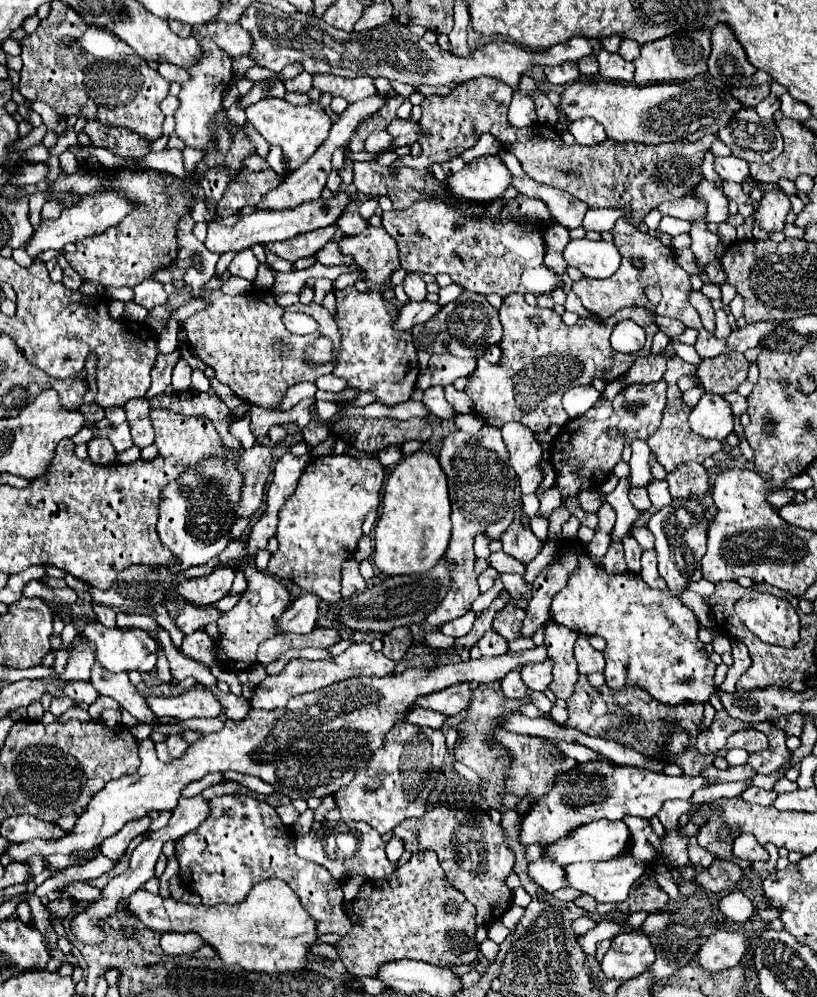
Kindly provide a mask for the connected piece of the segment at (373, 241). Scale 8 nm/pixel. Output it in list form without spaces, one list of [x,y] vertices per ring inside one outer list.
[[[367,227],[355,237],[341,237],[339,249],[355,259],[373,285],[387,283],[389,275],[399,269],[399,249],[383,227]]]

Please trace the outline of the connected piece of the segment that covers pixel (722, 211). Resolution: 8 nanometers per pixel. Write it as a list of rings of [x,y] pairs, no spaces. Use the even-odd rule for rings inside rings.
[[[703,181],[699,187],[699,195],[707,201],[707,223],[723,223],[727,221],[727,197],[723,195],[721,187],[713,181]]]

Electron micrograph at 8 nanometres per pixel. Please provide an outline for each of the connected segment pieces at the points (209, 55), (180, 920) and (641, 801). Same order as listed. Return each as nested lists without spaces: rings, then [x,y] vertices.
[[[209,37],[201,39],[199,45],[201,45],[201,57],[195,61],[195,65],[191,65],[187,69],[187,73],[191,77],[189,77],[189,81],[185,81],[181,85],[181,91],[177,95],[179,109],[175,111],[175,121],[177,121],[175,131],[185,141],[185,145],[203,151],[203,147],[207,147],[207,143],[211,139],[215,139],[215,143],[219,143],[219,147],[227,147],[227,131],[211,131],[209,123],[211,123],[211,119],[215,119],[215,113],[223,111],[221,99],[223,99],[225,89],[233,81],[233,71],[231,71],[233,59],[225,51],[221,51],[215,45],[215,41]]]
[[[267,879],[257,883],[245,897],[243,903],[235,905],[189,905],[175,901],[173,897],[163,899],[145,889],[135,891],[129,897],[127,909],[153,931],[195,931],[205,943],[217,949],[223,963],[239,965],[245,971],[261,973],[291,973],[301,975],[307,969],[307,951],[317,941],[317,923],[303,909],[299,897],[291,887],[279,879]]]
[[[587,761],[579,763],[575,769],[567,773],[557,773],[553,787],[545,793],[523,817],[521,823],[521,843],[531,845],[539,843],[547,847],[557,839],[565,839],[573,829],[587,825],[597,819],[619,821],[625,817],[643,817],[653,819],[667,799],[691,799],[693,791],[705,787],[707,781],[703,777],[669,777],[663,773],[655,773],[641,767],[629,765],[613,765],[607,761]]]

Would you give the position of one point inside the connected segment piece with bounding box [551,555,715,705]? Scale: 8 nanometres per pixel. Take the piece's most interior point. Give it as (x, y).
(652, 643)

